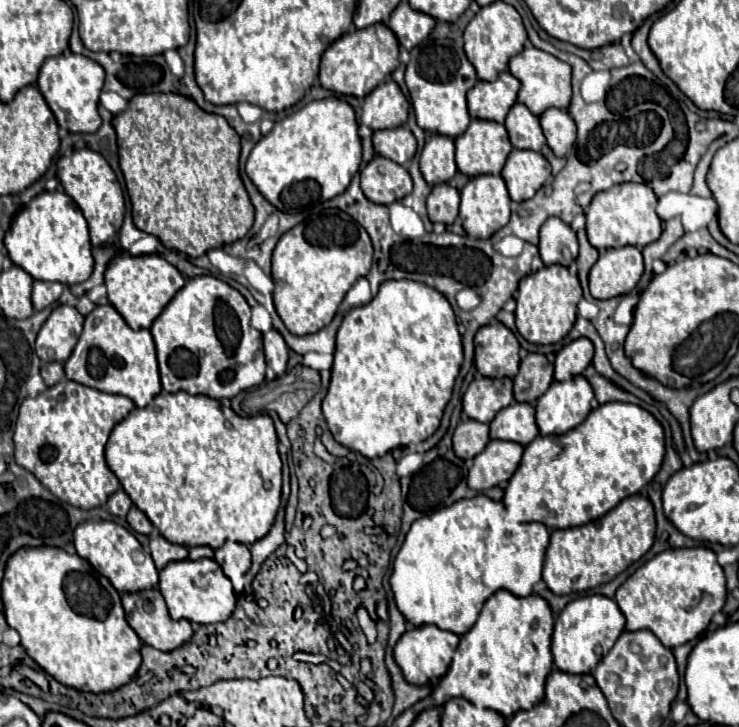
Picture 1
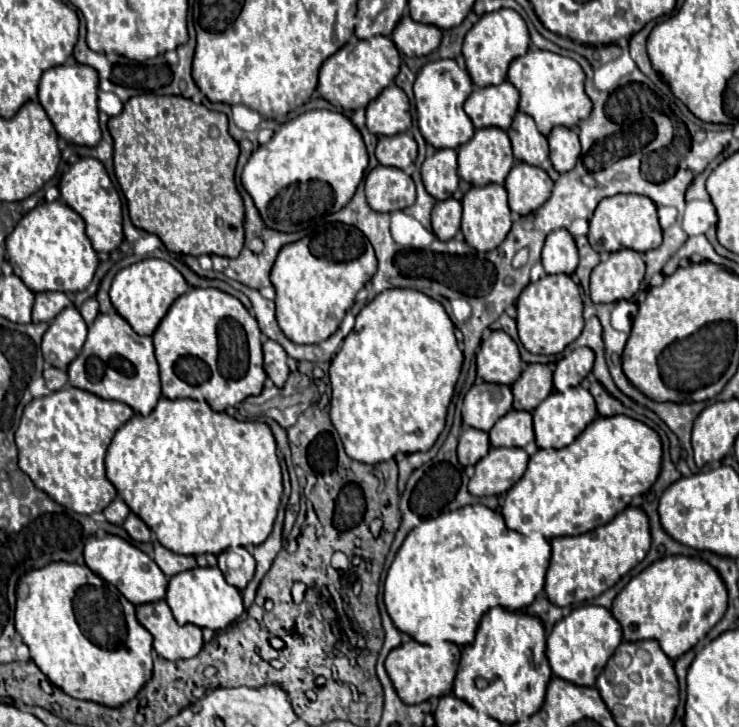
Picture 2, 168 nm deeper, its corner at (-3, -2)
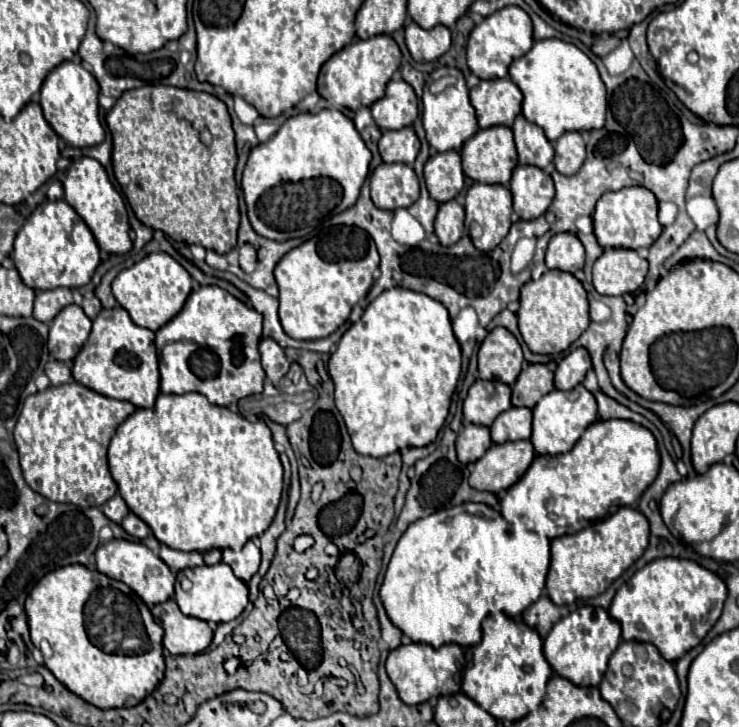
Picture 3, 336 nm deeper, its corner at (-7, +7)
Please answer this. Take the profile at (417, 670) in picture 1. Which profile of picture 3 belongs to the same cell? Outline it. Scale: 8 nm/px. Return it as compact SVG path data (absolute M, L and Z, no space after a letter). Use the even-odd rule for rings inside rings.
M422 643L400 645L388 655L386 671L400 699L406 705L418 705L418 703L430 701L432 697L452 695L460 691L460 681L462 681L462 671L464 671L464 649L454 643L442 645L440 649L434 649Z

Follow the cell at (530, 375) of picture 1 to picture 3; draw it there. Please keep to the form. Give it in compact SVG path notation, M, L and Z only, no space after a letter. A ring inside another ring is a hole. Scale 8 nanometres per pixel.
M524 365L512 387L512 405L532 409L550 391L554 391L554 373L546 365Z

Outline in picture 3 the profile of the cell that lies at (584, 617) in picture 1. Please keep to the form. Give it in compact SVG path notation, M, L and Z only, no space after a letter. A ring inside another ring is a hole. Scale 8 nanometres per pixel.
M586 605L576 609L568 617L560 619L552 627L548 637L544 639L544 657L556 675L580 687L598 687L606 673L608 659L616 651L618 643L620 643L620 625L608 615L608 611Z

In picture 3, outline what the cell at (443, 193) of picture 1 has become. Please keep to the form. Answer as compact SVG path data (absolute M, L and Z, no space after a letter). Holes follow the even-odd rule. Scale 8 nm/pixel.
M456 201L442 203L436 215L434 233L442 245L454 245L462 235L466 235L464 207Z

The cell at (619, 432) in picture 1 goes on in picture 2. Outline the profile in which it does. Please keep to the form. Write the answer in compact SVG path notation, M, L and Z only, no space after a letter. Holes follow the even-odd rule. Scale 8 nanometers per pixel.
M614 414L612 418L598 416L570 446L564 446L560 450L540 448L536 454L532 454L524 478L520 478L520 482L516 482L516 486L506 492L500 510L506 526L516 532L540 532L546 538L578 536L594 530L596 526L608 524L620 510L630 504L634 496L650 490L658 478L660 464L662 442L650 426L624 414Z

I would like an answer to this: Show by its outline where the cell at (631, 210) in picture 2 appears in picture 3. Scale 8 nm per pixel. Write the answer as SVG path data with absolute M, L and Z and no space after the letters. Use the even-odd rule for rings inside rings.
M624 187L620 191L604 193L596 203L592 219L594 219L594 235L602 247L616 249L650 247L662 233L662 225L658 221L658 201L654 193L644 187Z

